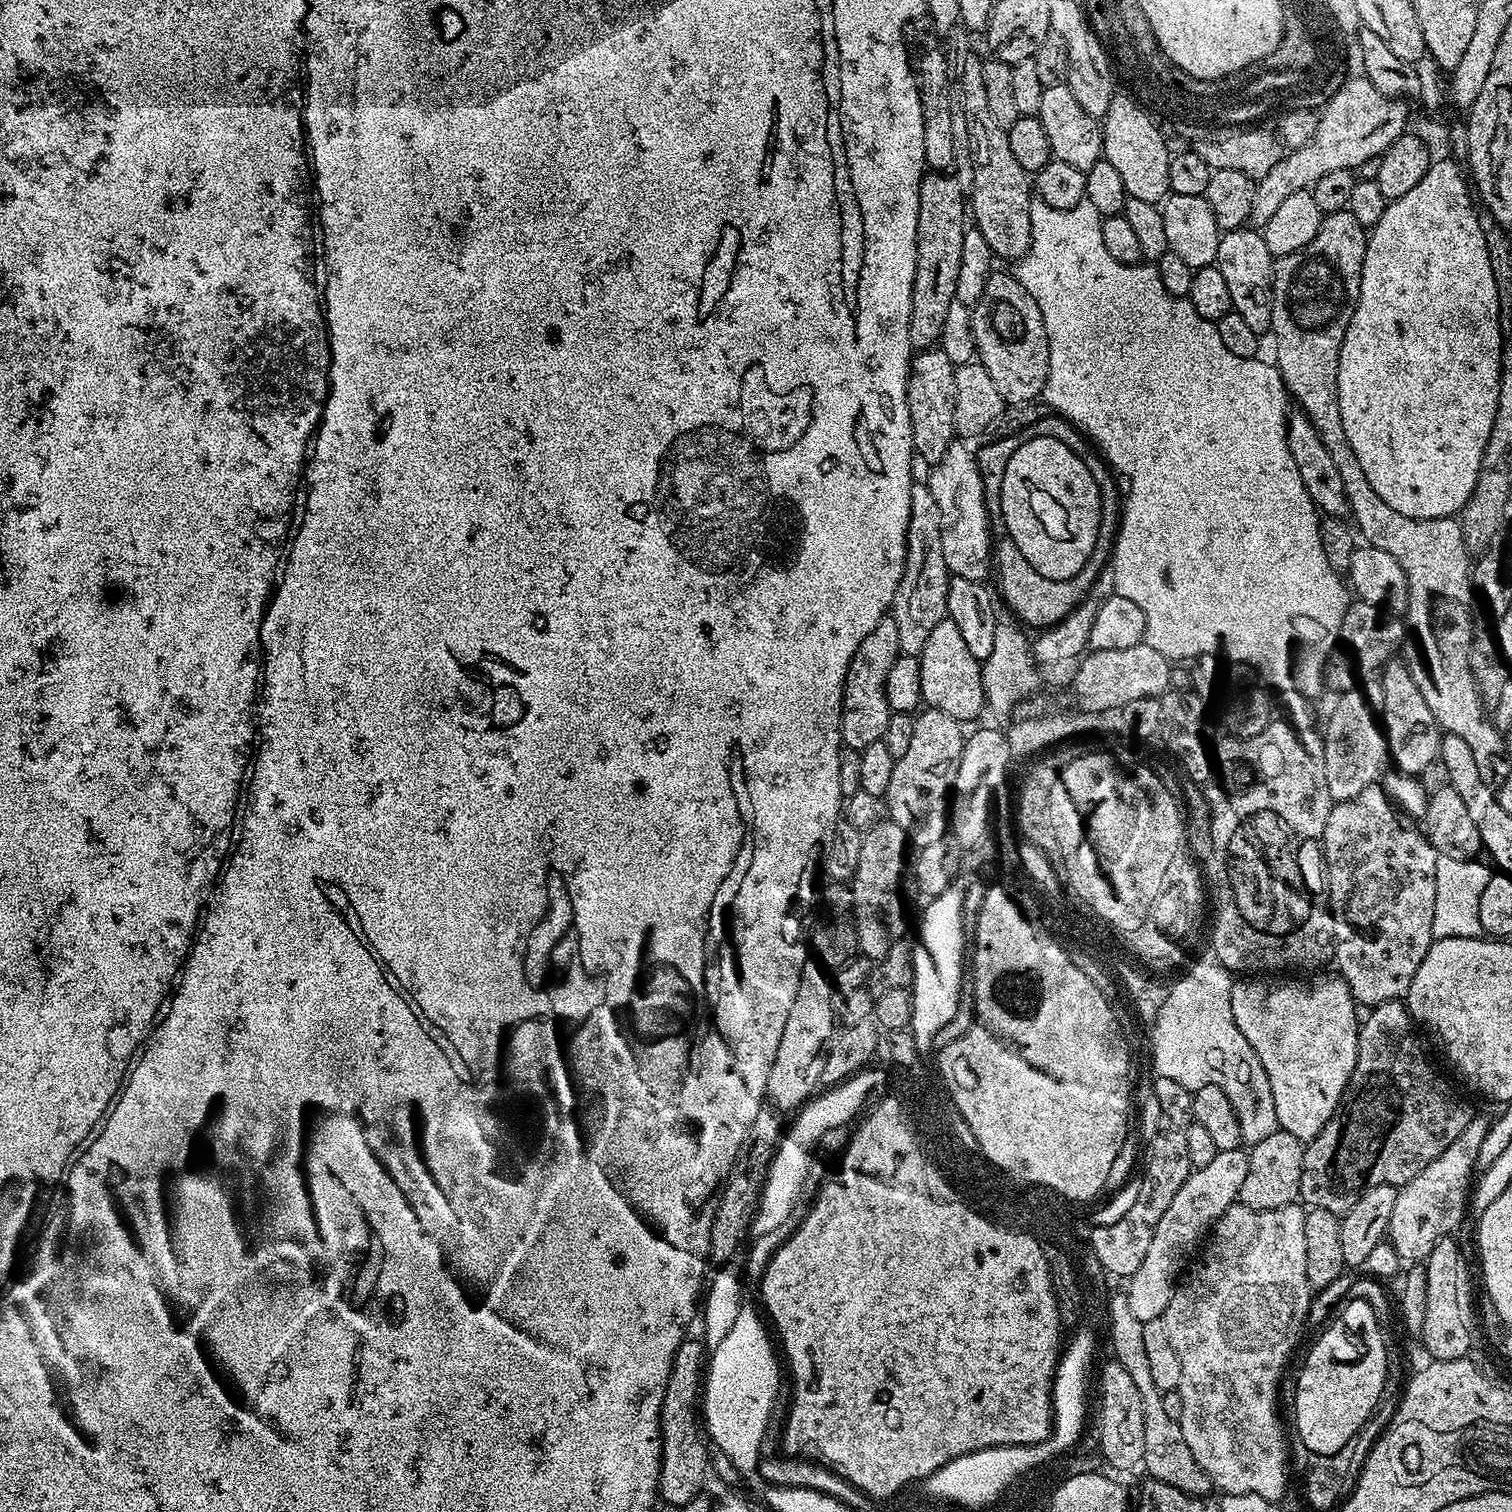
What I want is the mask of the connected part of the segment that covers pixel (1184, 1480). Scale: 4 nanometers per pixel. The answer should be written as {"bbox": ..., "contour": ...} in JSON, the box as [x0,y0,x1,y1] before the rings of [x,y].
{"bbox":[1106,1295,1214,1497],"contour":[[[1113,1295],[1106,1304],[1106,1336],[1108,1334],[1112,1339],[1112,1352],[1116,1355],[1113,1356],[1115,1363],[1120,1364],[1122,1370],[1130,1374],[1130,1378],[1134,1378],[1134,1386],[1138,1386],[1138,1394],[1142,1398],[1142,1446],[1144,1447],[1142,1468],[1148,1471],[1147,1475],[1153,1480],[1161,1480],[1170,1486],[1176,1486],[1178,1490],[1189,1492],[1192,1496],[1207,1497],[1207,1492],[1213,1491],[1214,1488],[1212,1479],[1206,1474],[1206,1470],[1202,1470],[1202,1466],[1198,1466],[1198,1462],[1194,1462],[1194,1454],[1190,1454],[1190,1446],[1186,1446],[1186,1438],[1182,1438],[1179,1420],[1170,1418],[1170,1414],[1166,1414],[1164,1393],[1158,1390],[1158,1386],[1154,1386],[1154,1378],[1151,1378],[1150,1361],[1146,1358],[1146,1346],[1142,1339],[1144,1324],[1131,1312],[1127,1295],[1115,1296]]]}

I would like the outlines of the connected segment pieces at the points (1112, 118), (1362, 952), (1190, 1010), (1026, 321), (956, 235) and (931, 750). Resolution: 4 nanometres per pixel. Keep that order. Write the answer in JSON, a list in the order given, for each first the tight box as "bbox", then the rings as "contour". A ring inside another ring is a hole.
[{"bbox":[1102,99,1170,205],"contour":[[[1128,99],[1115,100],[1106,110],[1102,118],[1104,134],[1103,159],[1118,170],[1122,178],[1122,186],[1129,196],[1142,198],[1142,202],[1159,205],[1169,195],[1168,162],[1170,149],[1160,144],[1160,136],[1156,128],[1152,128],[1150,118],[1146,118],[1146,111],[1137,107],[1137,103]]]},{"bbox":[1322,800,1438,1006],"contour":[[[1345,800],[1335,801],[1330,810],[1330,818],[1326,818],[1326,830],[1322,841],[1322,851],[1324,853],[1324,867],[1326,869],[1326,891],[1328,894],[1328,906],[1332,909],[1332,921],[1334,922],[1334,948],[1336,944],[1336,956],[1334,952],[1334,964],[1338,969],[1339,975],[1348,983],[1348,989],[1352,992],[1352,999],[1357,1005],[1375,1006],[1382,1002],[1390,1002],[1391,1000],[1400,1000],[1407,997],[1410,990],[1410,982],[1414,978],[1414,974],[1418,970],[1418,966],[1422,966],[1422,958],[1426,958],[1426,950],[1433,942],[1434,933],[1434,894],[1436,893],[1436,857],[1438,855],[1435,848],[1423,831],[1419,827],[1416,828],[1415,823],[1408,816],[1396,807],[1392,814],[1376,828],[1374,824],[1374,832],[1368,832],[1368,828],[1362,822],[1362,816],[1358,816],[1354,810],[1348,810]]]},{"bbox":[1156,979,1260,1116],"contour":[[[1187,979],[1172,992],[1171,1000],[1160,1013],[1159,1027],[1156,1028],[1156,1067],[1161,1076],[1174,1078],[1182,1086],[1193,1090],[1213,1084],[1222,1086],[1236,1107],[1236,1112],[1247,1116],[1256,1108],[1260,1096],[1252,1092],[1252,1080],[1244,1073],[1250,1060],[1250,1049],[1242,1030],[1234,1022],[1230,1010],[1231,985],[1224,984],[1216,990],[1216,998],[1198,996],[1192,1004],[1194,980]]]},{"bbox":[971,270,1050,405],"contour":[[[996,270],[986,282],[982,298],[971,309],[975,359],[986,366],[986,374],[998,386],[1005,405],[1024,404],[1035,396],[1037,399],[1043,393],[1050,370],[1050,346],[1038,302],[1026,294],[1015,275],[1008,273],[1007,276]]]},{"bbox":[910,171,966,349],"contour":[[[929,171],[920,179],[916,227],[916,273],[910,310],[910,342],[913,349],[931,348],[942,334],[946,310],[956,299],[958,266],[962,266],[962,238],[966,231],[966,192],[955,175]]]},{"bbox":[886,708,966,849],"contour":[[[937,708],[921,711],[912,721],[910,746],[906,754],[896,757],[894,774],[890,774],[886,812],[892,821],[902,826],[909,845],[917,849],[930,846],[930,842],[938,842],[938,838],[949,831],[950,797],[954,792],[966,743],[960,728],[963,728],[961,721],[939,712]]]}]

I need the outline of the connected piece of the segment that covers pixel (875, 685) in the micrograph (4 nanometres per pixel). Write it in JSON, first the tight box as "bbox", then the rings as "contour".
{"bbox":[840,614,901,750],"contour":[[[892,614],[883,616],[878,626],[874,626],[874,630],[870,630],[870,634],[858,642],[858,650],[854,650],[848,663],[842,694],[840,738],[844,748],[859,750],[870,746],[870,742],[883,740],[890,715],[886,702],[886,674],[890,674],[890,666],[894,666],[901,654],[898,622]]]}

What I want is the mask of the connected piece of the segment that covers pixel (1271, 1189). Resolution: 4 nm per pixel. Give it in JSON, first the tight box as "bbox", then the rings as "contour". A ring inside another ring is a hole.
{"bbox":[1238,1130,1305,1210],"contour":[[[1283,1130],[1275,1131],[1262,1137],[1248,1152],[1248,1169],[1238,1200],[1250,1210],[1274,1210],[1300,1200],[1305,1141]]]}

